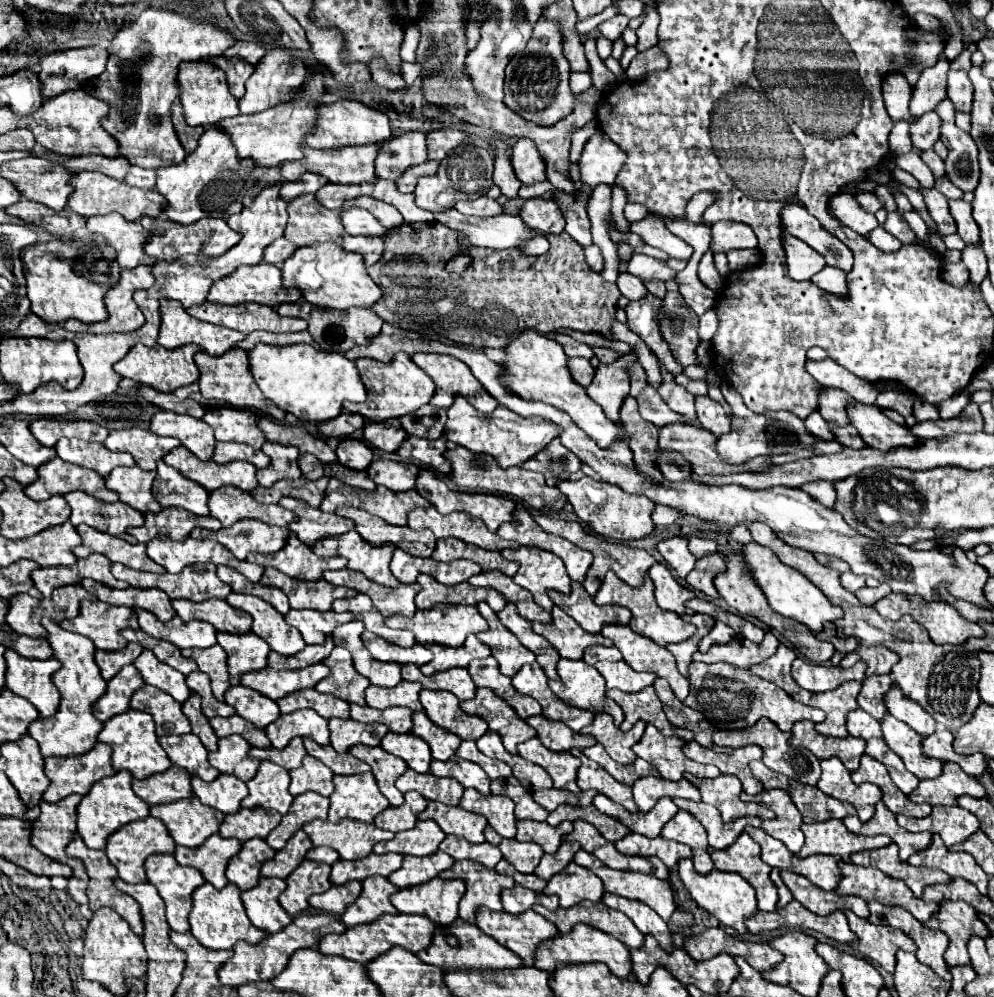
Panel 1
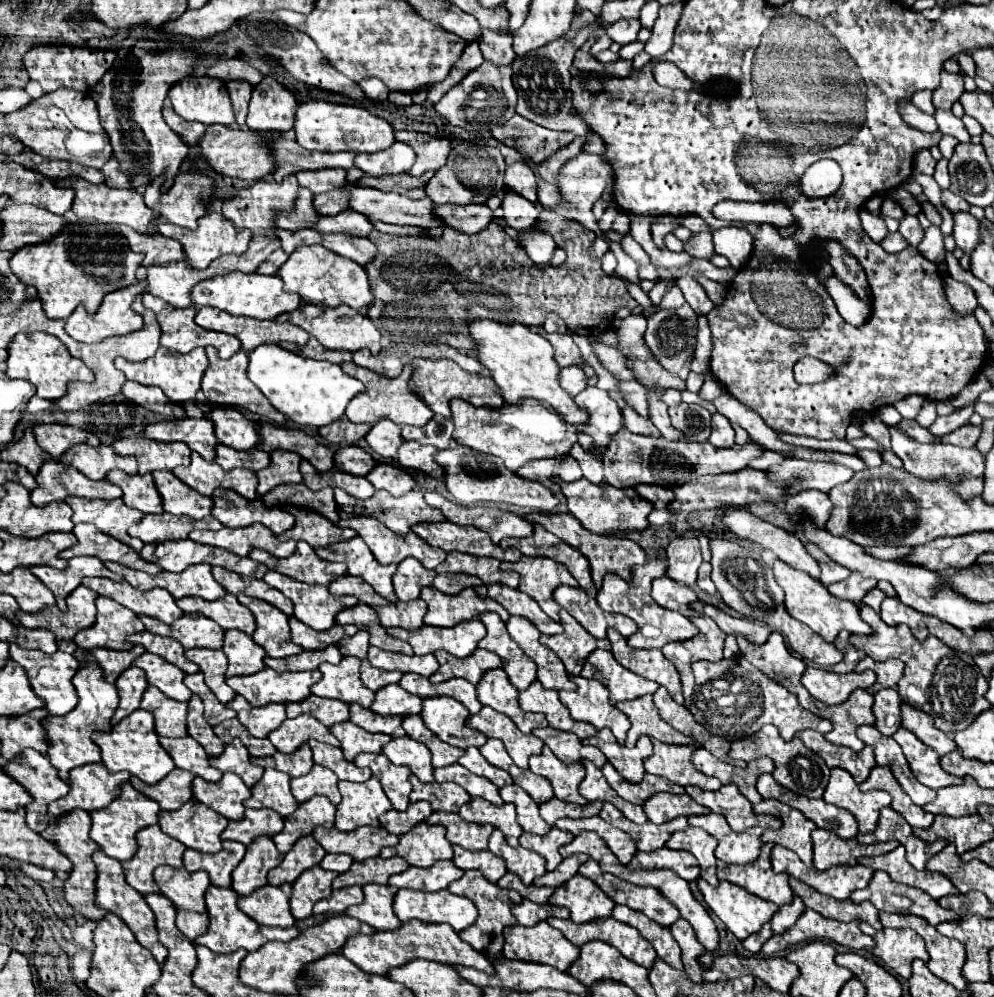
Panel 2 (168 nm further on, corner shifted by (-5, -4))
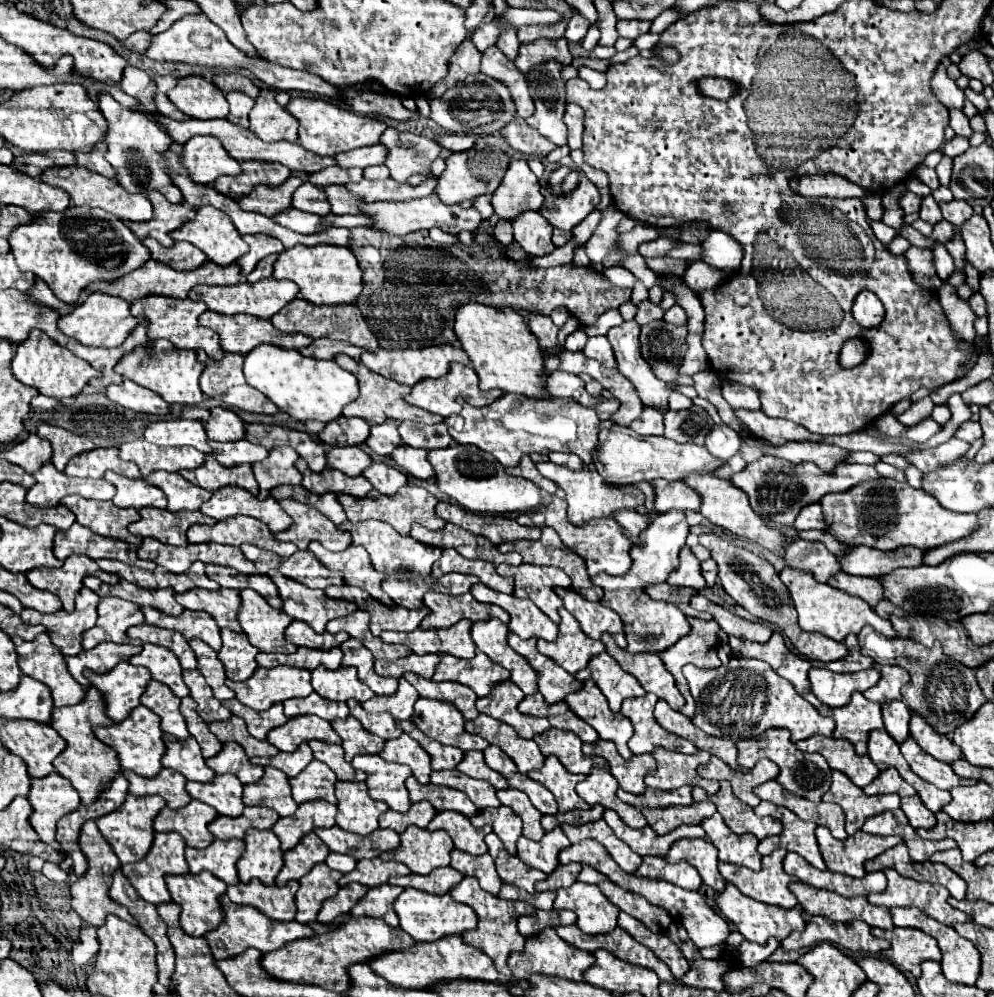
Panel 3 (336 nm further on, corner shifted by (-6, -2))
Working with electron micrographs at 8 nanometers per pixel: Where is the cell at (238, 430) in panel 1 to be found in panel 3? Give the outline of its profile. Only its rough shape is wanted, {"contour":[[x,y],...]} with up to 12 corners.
{"contour":[[224,407],[210,409],[208,439],[244,439],[242,419]]}

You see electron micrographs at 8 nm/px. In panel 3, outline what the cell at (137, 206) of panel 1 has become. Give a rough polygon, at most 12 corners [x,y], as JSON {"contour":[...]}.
{"contour":[[84,167],[46,169],[74,205],[100,207],[118,219],[150,221],[146,195]]}

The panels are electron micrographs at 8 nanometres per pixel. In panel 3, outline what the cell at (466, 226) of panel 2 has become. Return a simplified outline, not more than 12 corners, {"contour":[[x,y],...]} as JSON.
{"contour":[[436,195],[362,207],[374,227],[392,235],[438,227],[474,231],[472,205],[444,205]]}

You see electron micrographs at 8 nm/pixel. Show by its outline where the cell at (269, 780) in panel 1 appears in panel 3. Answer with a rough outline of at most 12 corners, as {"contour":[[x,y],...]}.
{"contour":[[264,767],[244,785],[244,803],[270,807],[280,817],[296,813],[286,773]]}

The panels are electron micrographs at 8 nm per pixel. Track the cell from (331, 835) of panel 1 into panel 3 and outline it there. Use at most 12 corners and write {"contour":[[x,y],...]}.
{"contour":[[334,825],[314,829],[330,851],[356,861],[392,851],[400,835],[376,829],[358,835]]}

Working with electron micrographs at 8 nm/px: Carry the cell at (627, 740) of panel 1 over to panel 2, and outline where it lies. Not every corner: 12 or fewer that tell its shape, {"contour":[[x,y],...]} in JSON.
{"contour":[[609,729],[585,739],[629,783],[643,781],[643,761],[653,755],[649,737],[629,749]]}

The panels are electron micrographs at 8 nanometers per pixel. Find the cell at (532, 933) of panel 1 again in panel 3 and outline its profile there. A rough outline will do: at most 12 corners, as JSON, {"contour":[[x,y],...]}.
{"contour":[[554,927],[510,953],[516,979],[532,973],[582,981],[592,953],[558,939]]}

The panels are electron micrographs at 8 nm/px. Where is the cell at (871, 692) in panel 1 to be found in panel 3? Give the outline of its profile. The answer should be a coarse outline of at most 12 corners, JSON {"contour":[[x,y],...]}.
{"contour":[[902,701],[882,705],[884,729],[902,743],[910,709]]}

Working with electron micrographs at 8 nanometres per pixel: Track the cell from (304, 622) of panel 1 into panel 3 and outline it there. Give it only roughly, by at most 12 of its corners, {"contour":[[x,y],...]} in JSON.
{"contour":[[292,621],[286,641],[298,647],[332,649],[346,633],[316,633],[302,621]]}

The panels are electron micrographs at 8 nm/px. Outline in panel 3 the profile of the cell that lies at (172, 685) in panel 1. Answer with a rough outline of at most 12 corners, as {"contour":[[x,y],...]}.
{"contour":[[144,645],[130,659],[168,685],[176,697],[190,695],[176,655],[160,645]]}

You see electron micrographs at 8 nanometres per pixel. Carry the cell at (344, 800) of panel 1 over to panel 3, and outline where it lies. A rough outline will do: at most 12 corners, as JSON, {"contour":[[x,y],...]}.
{"contour":[[338,781],[336,825],[360,835],[388,809],[364,781]]}

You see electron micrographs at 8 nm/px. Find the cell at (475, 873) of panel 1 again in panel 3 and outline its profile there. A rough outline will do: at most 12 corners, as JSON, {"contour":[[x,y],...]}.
{"contour":[[464,877],[450,895],[478,915],[462,939],[512,977],[506,959],[522,951],[516,921],[534,907],[482,891]]}

